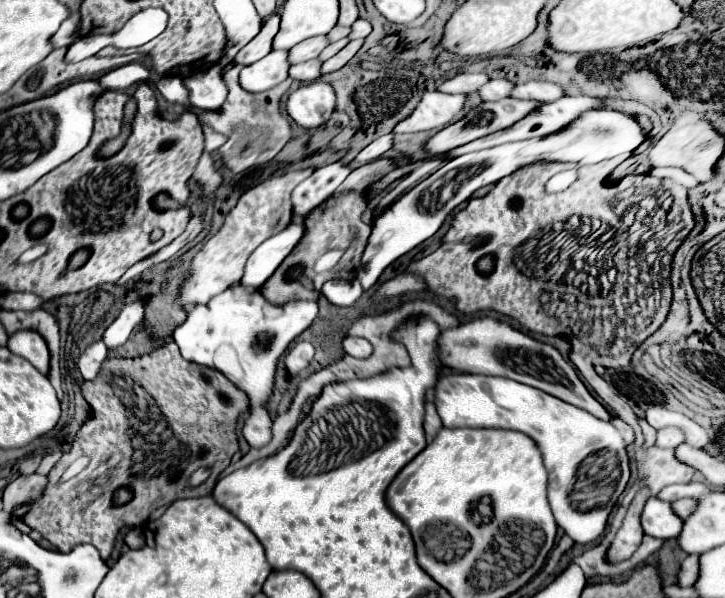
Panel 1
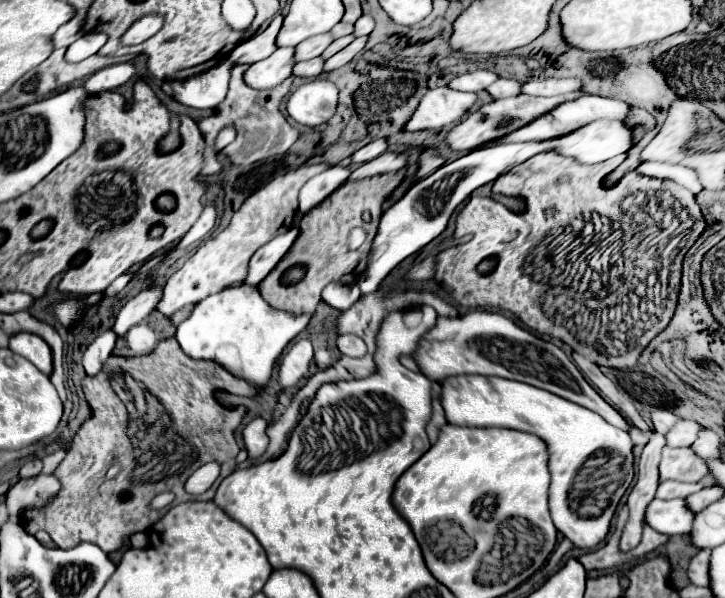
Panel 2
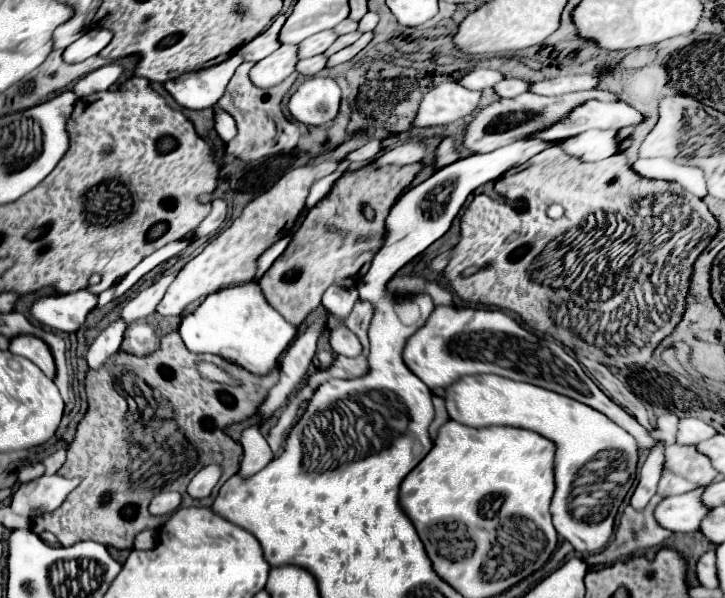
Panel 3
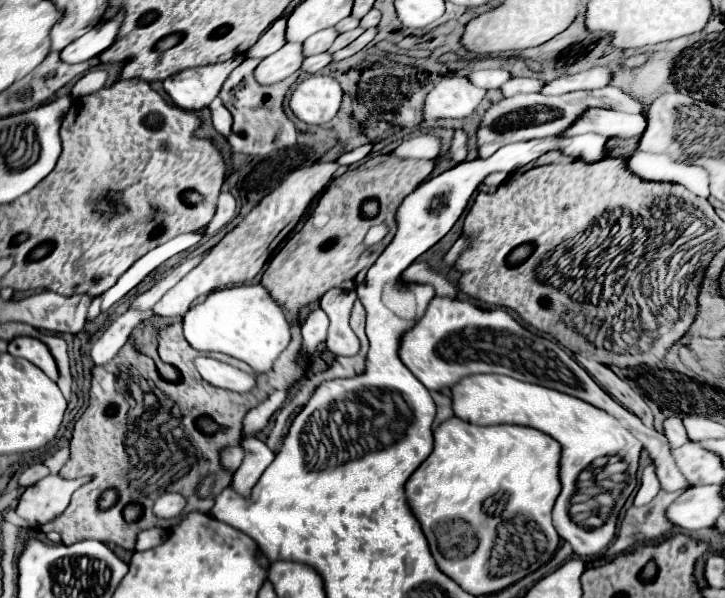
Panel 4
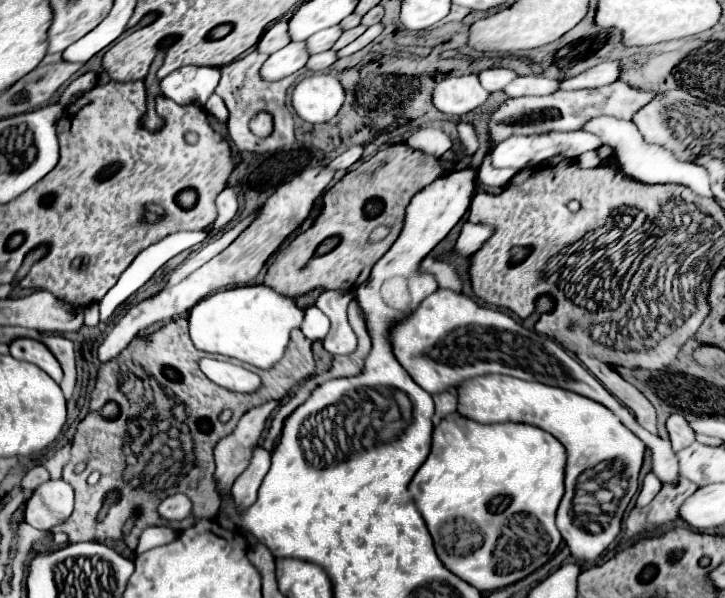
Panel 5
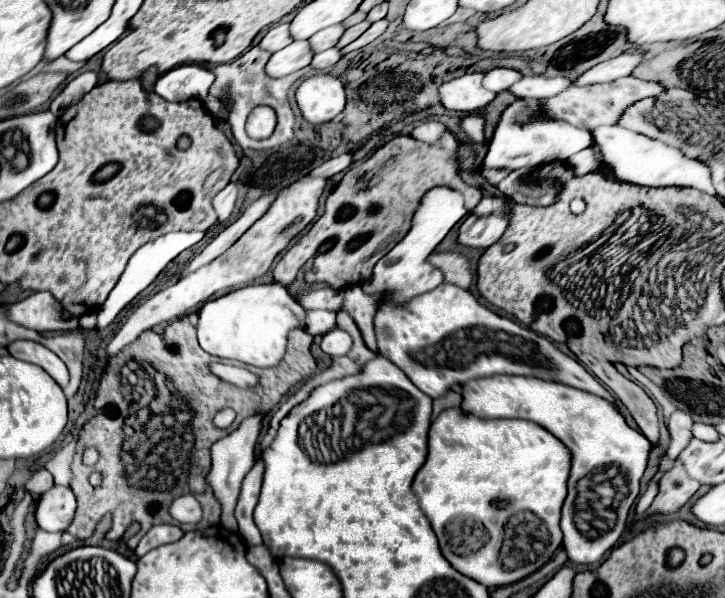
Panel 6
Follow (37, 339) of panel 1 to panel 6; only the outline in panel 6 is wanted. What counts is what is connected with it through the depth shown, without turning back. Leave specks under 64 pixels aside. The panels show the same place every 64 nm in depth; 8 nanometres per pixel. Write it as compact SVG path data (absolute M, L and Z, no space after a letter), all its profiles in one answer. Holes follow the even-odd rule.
M16 340L8 346L10 356L24 360L24 362L32 362L38 364L40 368L44 368L62 388L66 388L68 380L70 380L70 372L66 368L66 364L46 346L30 342L30 340Z

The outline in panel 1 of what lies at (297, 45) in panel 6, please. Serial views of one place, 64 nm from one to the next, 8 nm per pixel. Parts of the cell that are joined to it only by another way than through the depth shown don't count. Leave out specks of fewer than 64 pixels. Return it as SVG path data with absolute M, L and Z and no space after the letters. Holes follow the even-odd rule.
M272 50L262 60L246 66L240 72L240 84L248 92L264 92L288 78L290 62L286 50Z

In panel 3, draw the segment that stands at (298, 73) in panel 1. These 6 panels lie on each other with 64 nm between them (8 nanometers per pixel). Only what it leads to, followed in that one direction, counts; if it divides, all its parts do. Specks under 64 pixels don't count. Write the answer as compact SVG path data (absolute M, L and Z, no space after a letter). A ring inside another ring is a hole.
M318 54L318 56L314 56L314 58L300 60L298 66L296 66L296 70L298 70L300 74L304 74L304 76L316 76L316 74L326 66L326 62L328 62L328 58L326 58L324 54Z

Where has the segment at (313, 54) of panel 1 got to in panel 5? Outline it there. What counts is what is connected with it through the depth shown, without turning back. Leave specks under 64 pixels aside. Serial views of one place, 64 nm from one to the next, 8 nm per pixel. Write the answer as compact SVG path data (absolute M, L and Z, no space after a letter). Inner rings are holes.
M332 26L332 28L326 28L326 30L320 30L320 32L312 34L312 36L306 40L308 52L310 52L310 54L318 54L318 52L330 50L330 48L334 46L334 42L340 38L340 34L342 34L342 28L340 28L340 26Z

